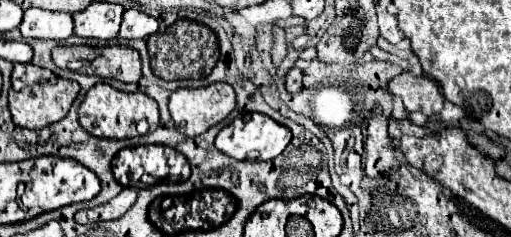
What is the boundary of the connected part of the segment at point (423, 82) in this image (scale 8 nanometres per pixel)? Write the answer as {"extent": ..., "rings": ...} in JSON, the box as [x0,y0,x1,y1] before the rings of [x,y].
{"extent":[388,73,444,117],"rings":[[[402,73],[390,81],[388,91],[394,97],[402,99],[406,113],[420,111],[426,117],[430,117],[440,113],[444,105],[442,91],[438,83],[430,77],[414,77],[410,73]]]}

